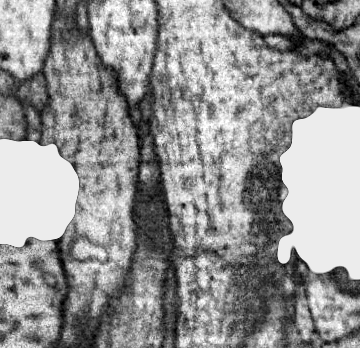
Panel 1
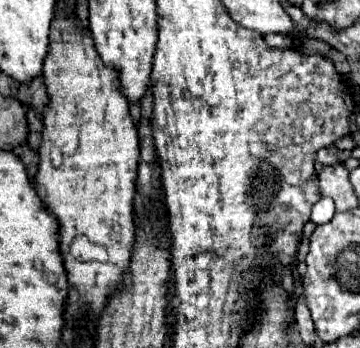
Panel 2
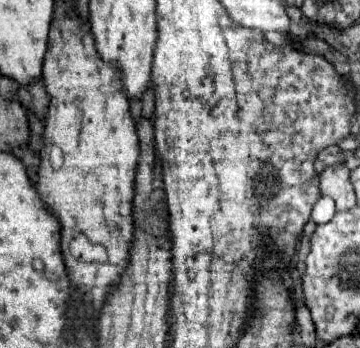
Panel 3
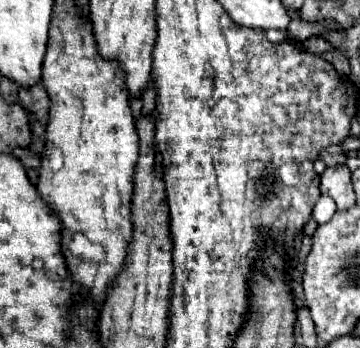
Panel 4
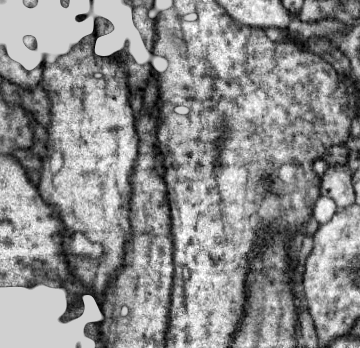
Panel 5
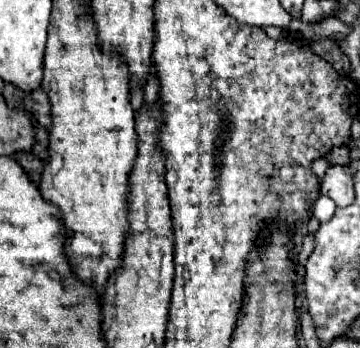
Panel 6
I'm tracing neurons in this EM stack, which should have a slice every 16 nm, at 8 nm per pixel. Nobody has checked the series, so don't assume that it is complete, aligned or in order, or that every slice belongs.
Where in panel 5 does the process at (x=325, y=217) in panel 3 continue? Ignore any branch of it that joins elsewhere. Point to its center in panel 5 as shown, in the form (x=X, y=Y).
(x=324, y=210)

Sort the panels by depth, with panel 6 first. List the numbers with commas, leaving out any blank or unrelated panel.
6, 5, 4, 3, 2, 1

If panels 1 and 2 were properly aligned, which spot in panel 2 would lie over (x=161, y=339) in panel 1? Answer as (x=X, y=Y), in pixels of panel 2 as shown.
(x=161, y=339)

